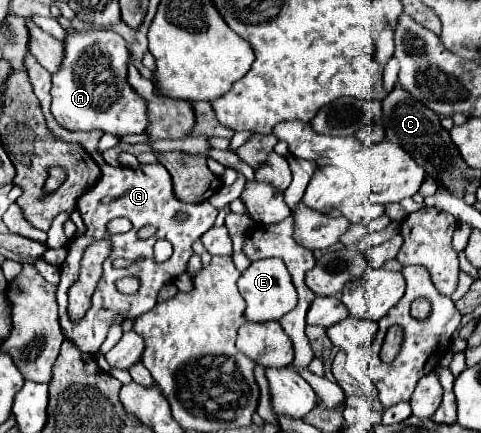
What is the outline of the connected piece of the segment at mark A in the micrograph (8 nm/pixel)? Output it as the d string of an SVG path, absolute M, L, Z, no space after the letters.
M114 30L76 32L64 40L64 62L52 76L52 114L68 130L102 130L114 136L142 134L148 126L144 100L126 82L128 50Z

